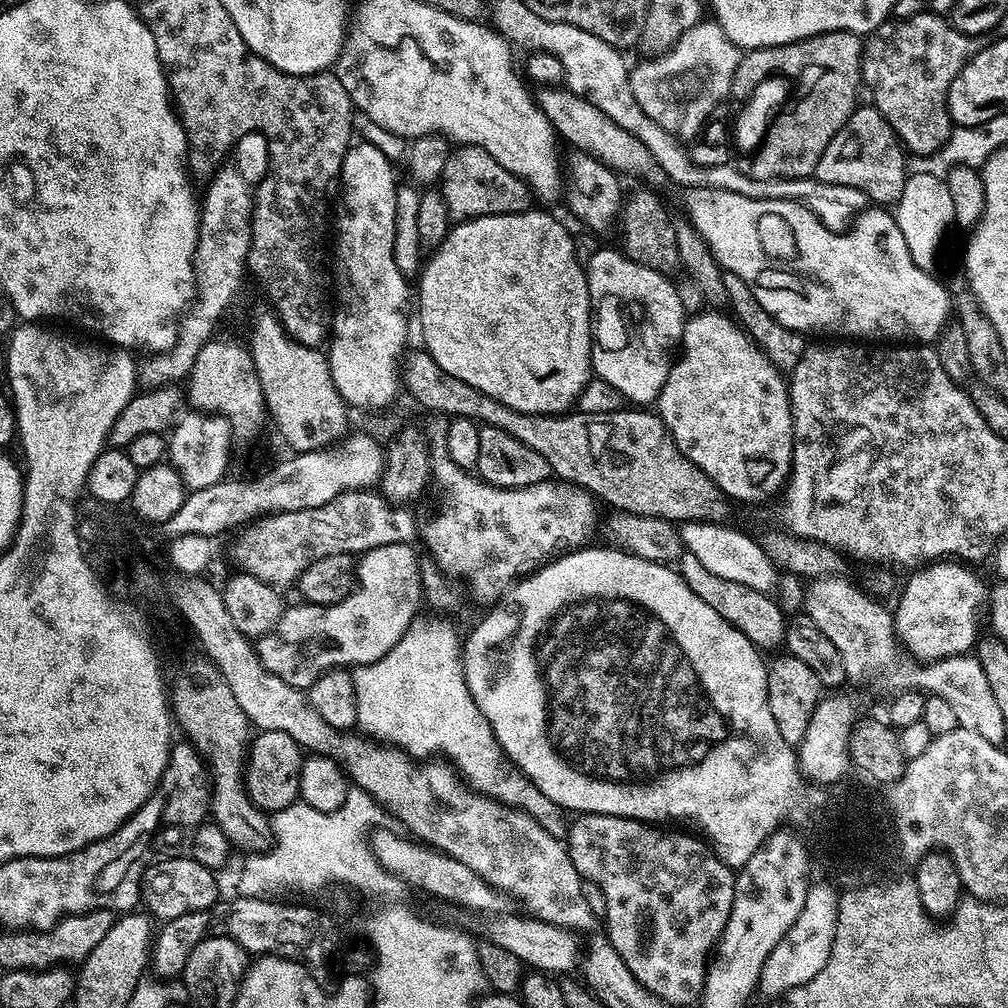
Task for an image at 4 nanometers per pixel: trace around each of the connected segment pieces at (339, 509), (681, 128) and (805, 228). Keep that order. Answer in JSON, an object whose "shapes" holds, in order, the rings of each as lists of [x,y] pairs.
{"shapes":[[[[344,492],[325,506],[267,515],[251,525],[236,544],[234,556],[243,571],[273,586],[293,585],[303,570],[330,554],[363,554],[378,546],[406,544],[418,534],[410,508],[389,503],[378,492]]],[[[708,18],[701,19],[667,52],[644,58],[648,60],[631,69],[634,98],[662,130],[680,137],[681,141],[691,141],[700,135],[704,123],[715,113],[712,111],[729,99],[731,79],[741,55],[741,48],[726,38],[723,26]]],[[[693,188],[687,193],[688,196],[688,212],[687,217],[692,221],[692,225],[696,227],[698,232],[702,234],[702,238],[706,238],[706,242],[710,246],[710,250],[714,254],[714,258],[720,263],[724,272],[733,272],[738,274],[738,278],[742,278],[742,282],[746,282],[746,286],[750,286],[750,290],[754,294],[754,298],[758,298],[758,302],[762,302],[764,309],[772,315],[775,320],[782,322],[782,326],[786,326],[790,330],[801,334],[809,334],[808,332],[825,332],[825,337],[836,338],[841,332],[844,338],[864,338],[860,336],[877,336],[880,342],[900,342],[905,336],[905,341],[919,342],[921,345],[928,346],[940,339],[945,331],[944,323],[950,320],[950,292],[947,287],[944,288],[935,280],[931,271],[924,271],[919,268],[911,258],[910,249],[906,244],[905,238],[902,236],[902,230],[899,229],[895,215],[891,211],[885,210],[880,206],[872,206],[860,213],[854,221],[854,227],[847,232],[841,234],[832,232],[826,226],[822,226],[822,222],[808,208],[798,200],[758,200],[756,198],[746,198],[740,194],[734,194],[730,191],[718,190],[717,188]]]]}

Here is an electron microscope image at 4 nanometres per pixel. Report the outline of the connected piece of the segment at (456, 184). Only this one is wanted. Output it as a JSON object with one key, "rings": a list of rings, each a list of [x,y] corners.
{"rings":[[[466,144],[449,151],[438,187],[446,198],[446,206],[453,221],[456,222],[472,220],[476,216],[505,216],[511,212],[527,212],[533,207],[533,189],[510,174],[506,166],[494,162],[494,158],[490,158],[490,154],[486,154],[486,150],[476,144]]]}

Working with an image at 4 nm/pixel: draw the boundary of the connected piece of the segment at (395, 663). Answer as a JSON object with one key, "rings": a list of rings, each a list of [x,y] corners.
{"rings":[[[413,622],[406,634],[402,634],[400,641],[378,662],[361,664],[352,672],[359,731],[365,737],[384,746],[397,748],[412,758],[436,758],[439,757],[436,756],[439,752],[445,752],[449,756],[447,759],[458,769],[459,775],[469,785],[474,786],[475,791],[491,796],[507,808],[516,808],[519,812],[530,814],[538,822],[538,826],[546,830],[546,834],[567,841],[570,820],[565,809],[559,808],[550,798],[546,798],[546,794],[542,794],[542,790],[538,790],[538,786],[534,786],[531,780],[508,760],[500,743],[496,741],[491,726],[478,710],[472,698],[472,691],[464,681],[461,637],[456,637],[455,630],[444,624],[420,623]]]}

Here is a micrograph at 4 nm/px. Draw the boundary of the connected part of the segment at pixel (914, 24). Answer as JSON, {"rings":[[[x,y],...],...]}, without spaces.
{"rings":[[[933,12],[919,13],[908,19],[889,19],[876,27],[864,40],[864,55],[861,61],[862,80],[872,91],[871,103],[890,122],[901,145],[913,156],[932,156],[950,138],[954,127],[948,109],[950,82],[978,54],[982,47],[981,37],[967,36],[959,32],[943,15]]]}

